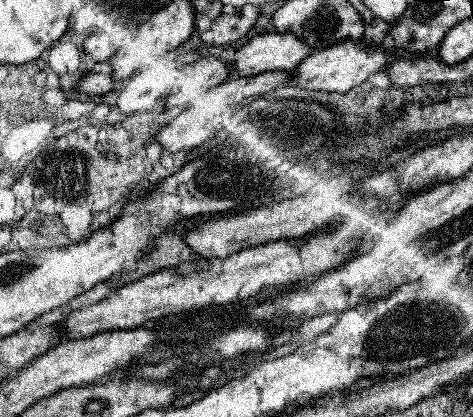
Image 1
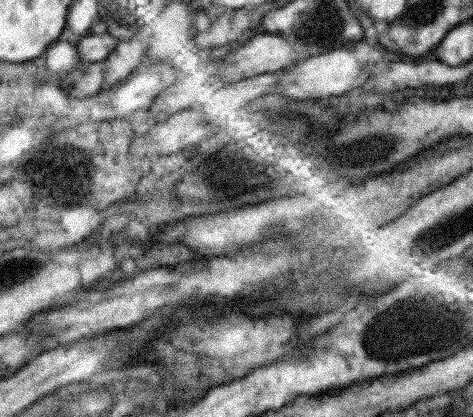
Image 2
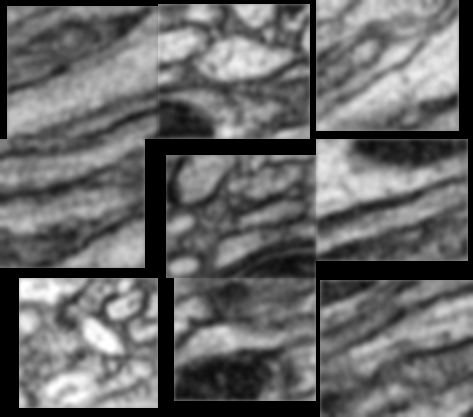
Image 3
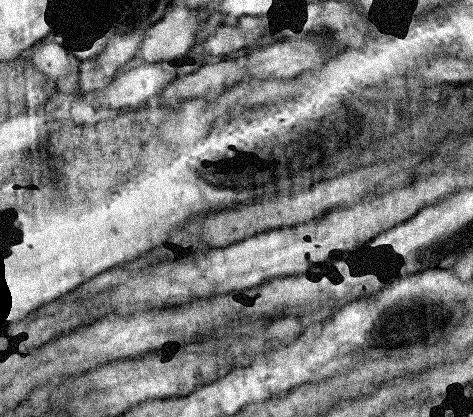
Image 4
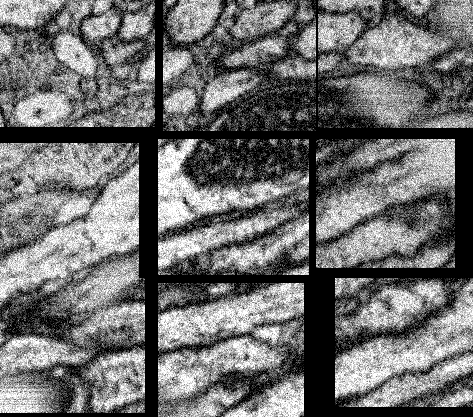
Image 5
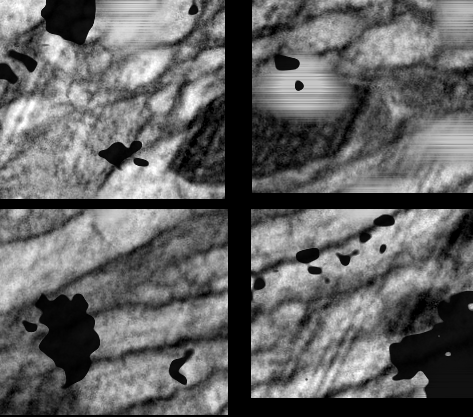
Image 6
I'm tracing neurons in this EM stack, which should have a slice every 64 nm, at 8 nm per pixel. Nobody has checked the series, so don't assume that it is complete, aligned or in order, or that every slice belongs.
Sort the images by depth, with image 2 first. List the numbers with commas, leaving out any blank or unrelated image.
2, 1, 4, 6, 5, 3

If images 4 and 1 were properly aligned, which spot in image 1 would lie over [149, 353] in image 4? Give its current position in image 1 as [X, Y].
[146, 364]

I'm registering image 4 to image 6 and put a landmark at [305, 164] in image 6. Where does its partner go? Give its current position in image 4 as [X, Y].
[300, 175]

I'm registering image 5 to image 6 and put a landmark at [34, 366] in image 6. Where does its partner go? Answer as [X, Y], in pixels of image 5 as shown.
[30, 364]

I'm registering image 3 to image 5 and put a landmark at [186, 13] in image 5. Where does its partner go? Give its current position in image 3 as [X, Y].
[189, 177]

